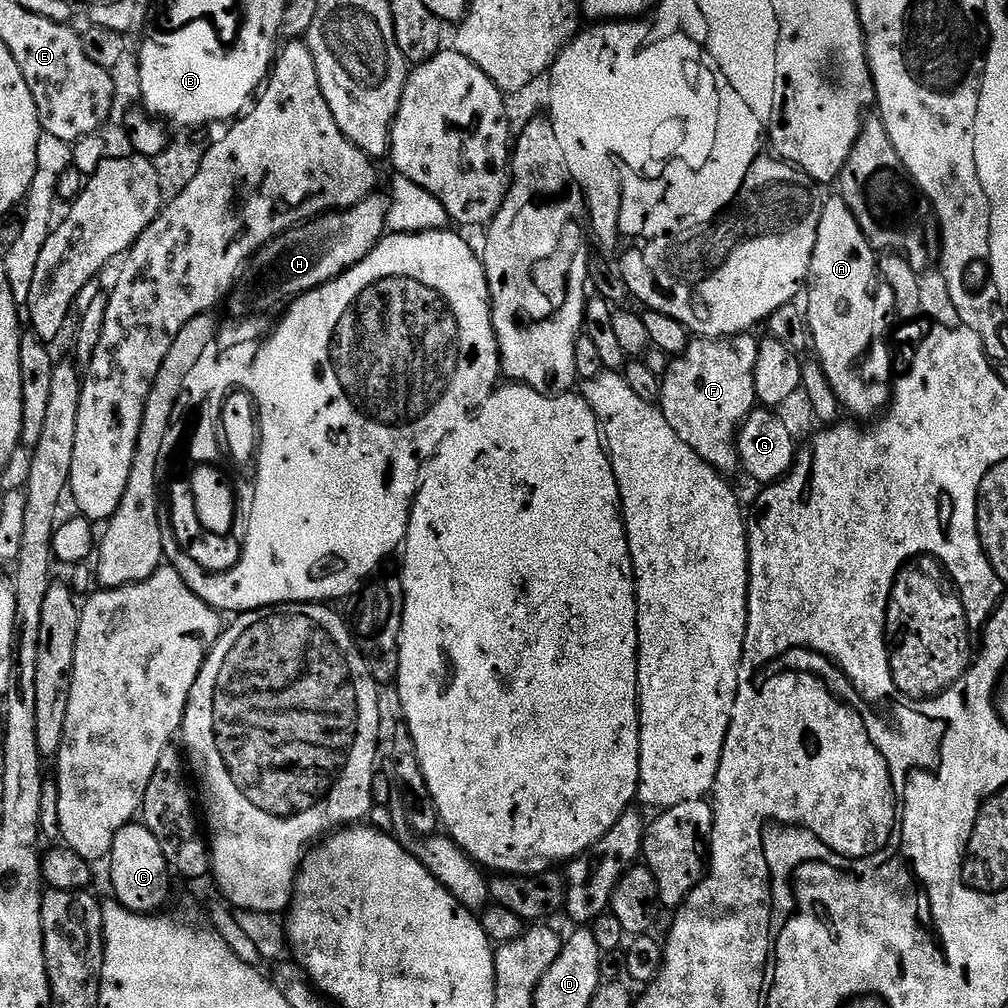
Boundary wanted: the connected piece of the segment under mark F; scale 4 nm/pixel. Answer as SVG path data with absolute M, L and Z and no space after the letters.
M741 334L727 338L696 338L684 352L669 363L668 372L660 381L658 407L664 413L666 422L711 468L721 474L740 468L740 446L738 437L740 426L757 407L755 394L755 363L758 361L760 340L752 334Z

